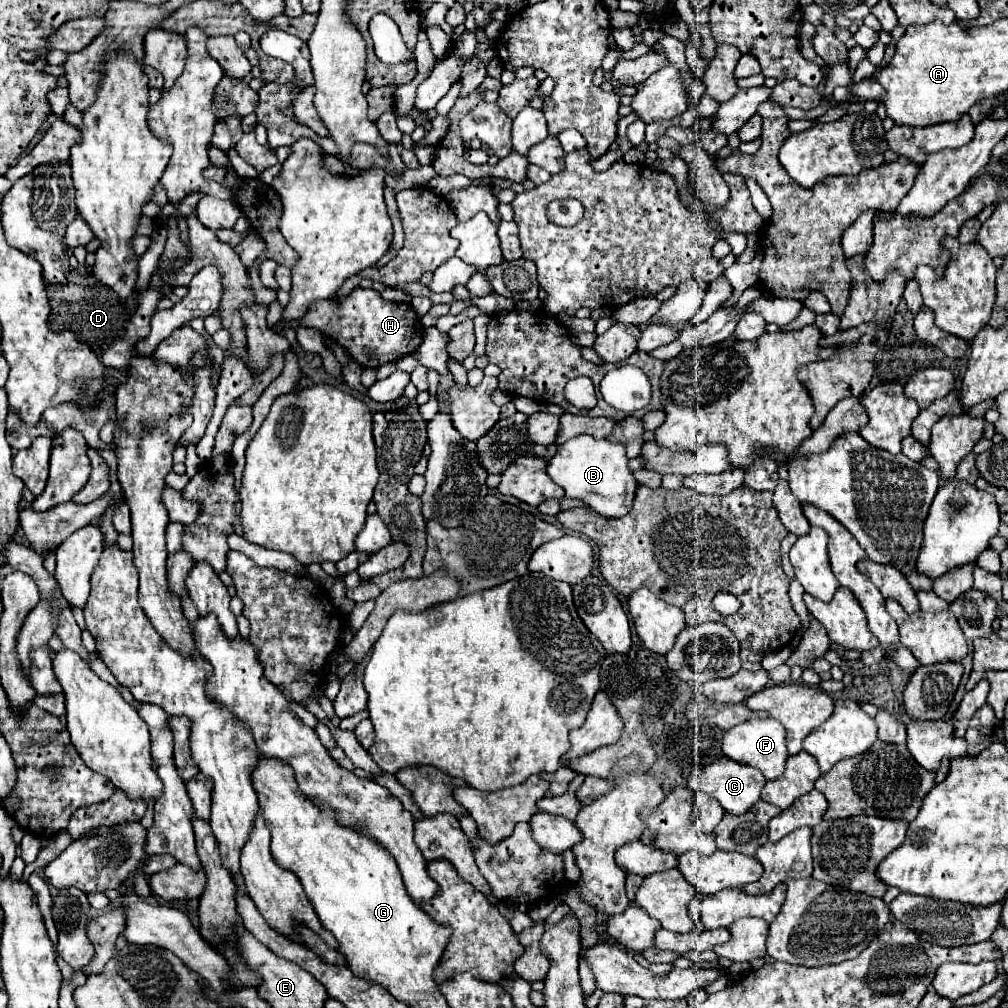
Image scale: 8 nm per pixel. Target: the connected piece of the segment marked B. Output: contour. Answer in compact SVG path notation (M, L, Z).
M588 434L576 436L564 442L558 452L548 460L546 472L558 486L564 488L566 498L582 500L602 518L622 518L632 508L638 484L628 470L628 456L624 444L616 444L610 440L594 440Z

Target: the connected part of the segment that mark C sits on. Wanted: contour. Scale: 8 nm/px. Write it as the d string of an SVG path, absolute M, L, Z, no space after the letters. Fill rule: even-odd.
M720 758L716 762L700 768L698 772L694 772L690 776L688 784L690 784L690 788L694 792L706 792L712 798L716 798L726 812L730 812L730 814L744 814L746 810L750 810L760 800L760 790L764 788L766 778L762 776L760 770L756 770L752 766L746 766L746 764L728 760L728 758Z

